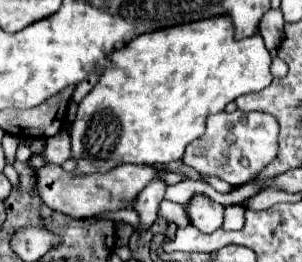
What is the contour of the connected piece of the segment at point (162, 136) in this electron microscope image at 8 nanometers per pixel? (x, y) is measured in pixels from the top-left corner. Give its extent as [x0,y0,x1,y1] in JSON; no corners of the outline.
[70,16,272,176]

